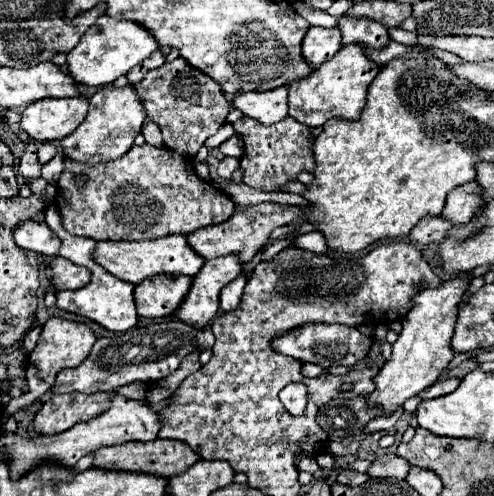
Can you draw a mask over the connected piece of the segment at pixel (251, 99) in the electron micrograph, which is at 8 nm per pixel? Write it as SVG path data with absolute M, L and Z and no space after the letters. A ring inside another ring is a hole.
M280 86L268 92L244 92L234 96L234 108L244 116L258 120L264 126L272 126L288 116L288 88Z

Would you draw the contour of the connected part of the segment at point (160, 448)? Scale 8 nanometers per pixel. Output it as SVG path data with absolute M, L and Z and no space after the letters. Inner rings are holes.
M156 438L152 442L124 442L116 446L104 446L94 452L94 466L110 468L110 470L130 470L130 472L148 472L156 476L176 476L176 472L184 472L184 468L196 464L200 460L198 452L192 452L188 444L180 440L162 440Z

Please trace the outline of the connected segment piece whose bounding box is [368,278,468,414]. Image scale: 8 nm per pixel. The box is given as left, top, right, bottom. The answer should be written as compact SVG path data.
M462 278L444 280L438 288L422 290L420 296L414 298L414 308L402 320L402 332L394 342L392 358L382 366L376 374L376 390L368 396L368 404L378 404L382 412L392 412L402 406L408 398L416 396L424 388L436 382L440 372L448 366L454 352L450 348L450 340L454 334L458 302L466 292L468 282Z

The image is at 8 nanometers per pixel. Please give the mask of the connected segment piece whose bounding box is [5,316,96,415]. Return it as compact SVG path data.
M60 316L48 318L46 324L42 326L42 334L38 338L36 348L30 352L30 364L26 368L26 380L28 380L29 390L18 398L11 398L5 407L5 411L12 415L39 399L44 392L50 390L50 386L54 382L54 376L60 370L74 368L76 364L80 364L88 356L94 342L96 342L96 336L94 336L94 332L88 324L66 320L66 318L60 318Z

